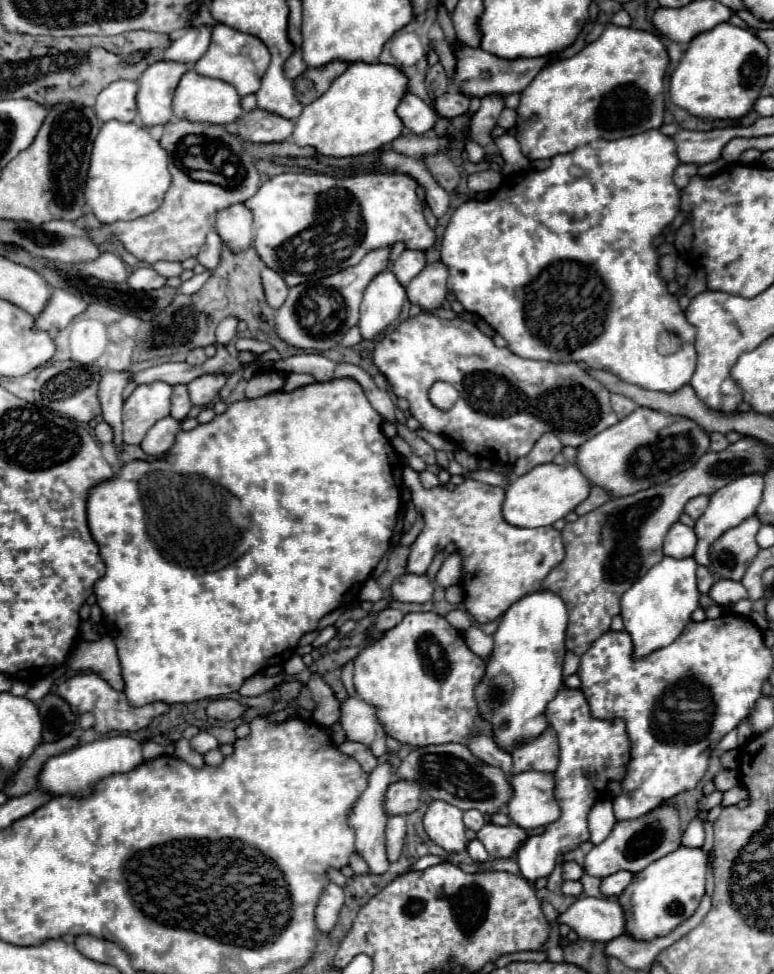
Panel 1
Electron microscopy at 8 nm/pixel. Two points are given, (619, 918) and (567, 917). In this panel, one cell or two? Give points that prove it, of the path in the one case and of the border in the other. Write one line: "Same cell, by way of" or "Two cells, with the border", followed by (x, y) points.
Same cell, by way of (593, 919)

